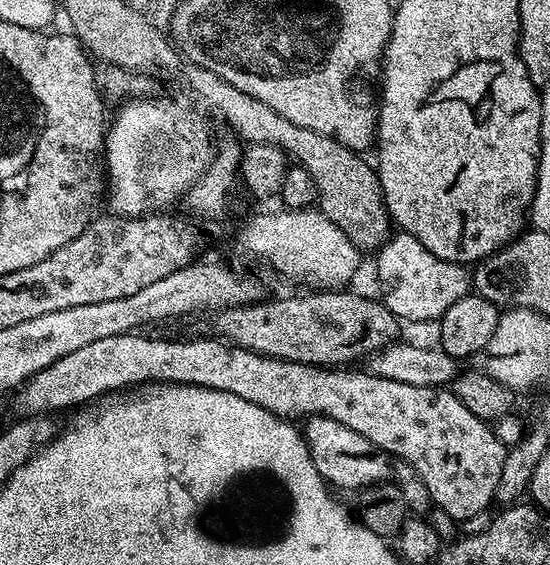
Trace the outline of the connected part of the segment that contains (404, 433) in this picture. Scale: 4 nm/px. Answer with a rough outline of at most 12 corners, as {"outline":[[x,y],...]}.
{"outline":[[209,339],[91,341],[16,392],[25,417],[188,383],[322,415],[409,463],[458,521],[507,448],[445,387]]}

